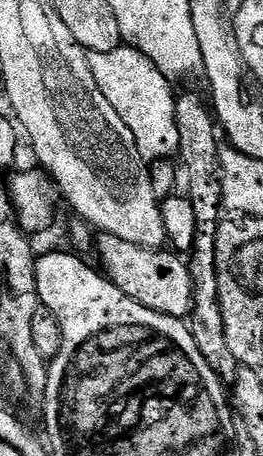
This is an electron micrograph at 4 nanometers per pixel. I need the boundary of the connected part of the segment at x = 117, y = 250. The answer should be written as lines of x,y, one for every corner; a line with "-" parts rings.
101,233
96,240
96,252
101,271
111,284
120,289
128,298
156,310
156,314
171,316
177,320
189,317
194,301
194,287
190,278
190,265
185,259
173,256
170,250
141,248
136,242
124,242
116,234

